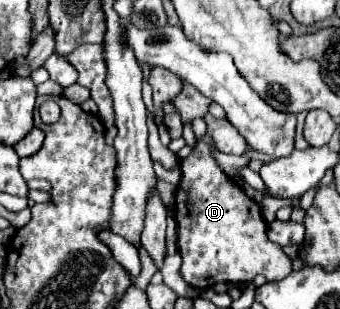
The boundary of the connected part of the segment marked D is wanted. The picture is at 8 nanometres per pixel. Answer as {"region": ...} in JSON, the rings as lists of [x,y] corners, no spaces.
{"region":[[[199,144],[199,146],[189,154],[189,158],[181,158],[181,160],[179,160],[179,166],[181,166],[181,182],[179,182],[177,194],[175,194],[175,220],[177,220],[177,232],[179,232],[179,236],[177,236],[177,246],[179,246],[179,254],[181,254],[181,258],[183,258],[181,274],[183,274],[183,278],[185,278],[185,282],[187,282],[189,286],[203,290],[203,288],[211,286],[213,282],[230,282],[235,284],[250,283],[258,274],[265,276],[268,282],[275,282],[282,280],[285,276],[289,276],[289,274],[293,272],[293,262],[291,262],[291,258],[281,252],[281,246],[271,244],[271,242],[267,240],[267,234],[265,234],[265,220],[263,220],[263,214],[261,214],[259,204],[253,202],[251,198],[247,198],[247,194],[243,192],[243,188],[241,188],[239,184],[235,184],[235,182],[217,166],[217,162],[213,160],[213,156],[211,156],[207,144]]]}

